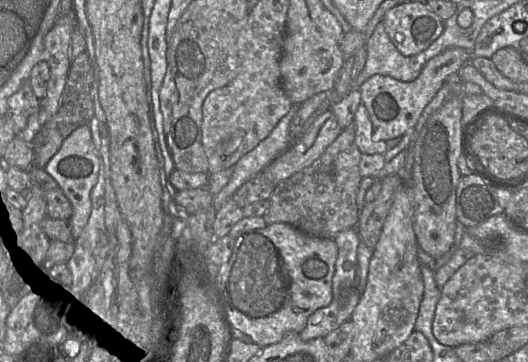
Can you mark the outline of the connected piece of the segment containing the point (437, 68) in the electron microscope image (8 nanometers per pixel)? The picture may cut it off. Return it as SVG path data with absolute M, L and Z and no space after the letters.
M451 47L429 60L419 76L411 82L402 82L389 76L374 75L359 88L361 103L372 123L372 140L387 141L401 138L415 127L424 108L452 75L470 62L472 55L460 47Z

